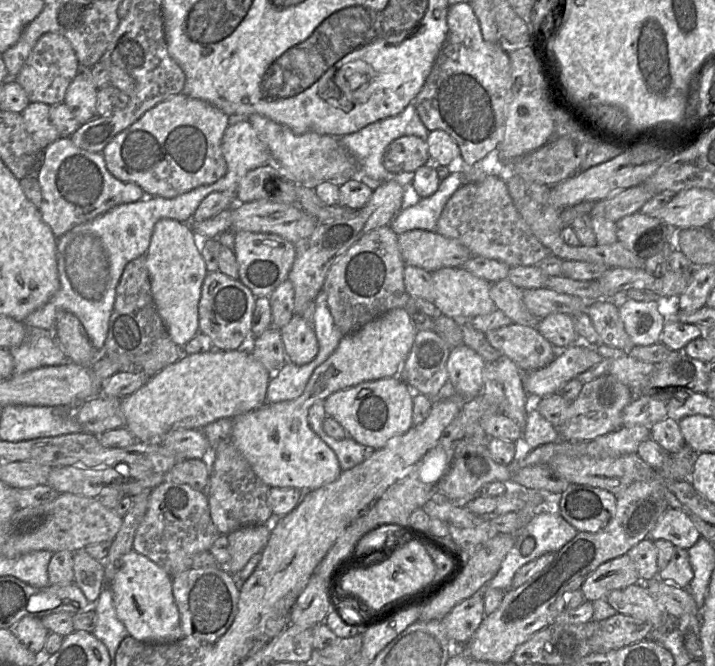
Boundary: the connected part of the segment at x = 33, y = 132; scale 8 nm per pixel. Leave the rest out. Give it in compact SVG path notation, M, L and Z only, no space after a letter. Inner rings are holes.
M29 102L21 113L24 125L40 149L45 149L60 137L49 117L50 106L42 102Z

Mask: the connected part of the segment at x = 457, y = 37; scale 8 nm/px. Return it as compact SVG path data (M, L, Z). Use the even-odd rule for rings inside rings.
M463 1L449 7L448 11L448 33L446 42L429 74L421 91L413 101L417 113L429 132L442 130L449 134L457 143L460 150L460 165L462 168L471 168L474 165L480 165L487 159L492 159L499 143L502 141L505 131L505 103L506 95L510 89L510 57L508 52L501 47L499 43L490 43L484 40L479 21L473 11L473 8L467 1Z

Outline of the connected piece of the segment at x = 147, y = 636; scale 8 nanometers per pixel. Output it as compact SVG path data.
M133 549L121 561L110 584L117 617L134 639L142 642L171 643L184 637L180 615L172 592L172 577L159 565Z

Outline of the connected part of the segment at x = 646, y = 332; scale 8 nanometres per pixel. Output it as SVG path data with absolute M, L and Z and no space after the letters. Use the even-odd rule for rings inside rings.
M621 298L619 316L634 346L647 346L660 342L666 316L660 314L658 302L638 302Z

